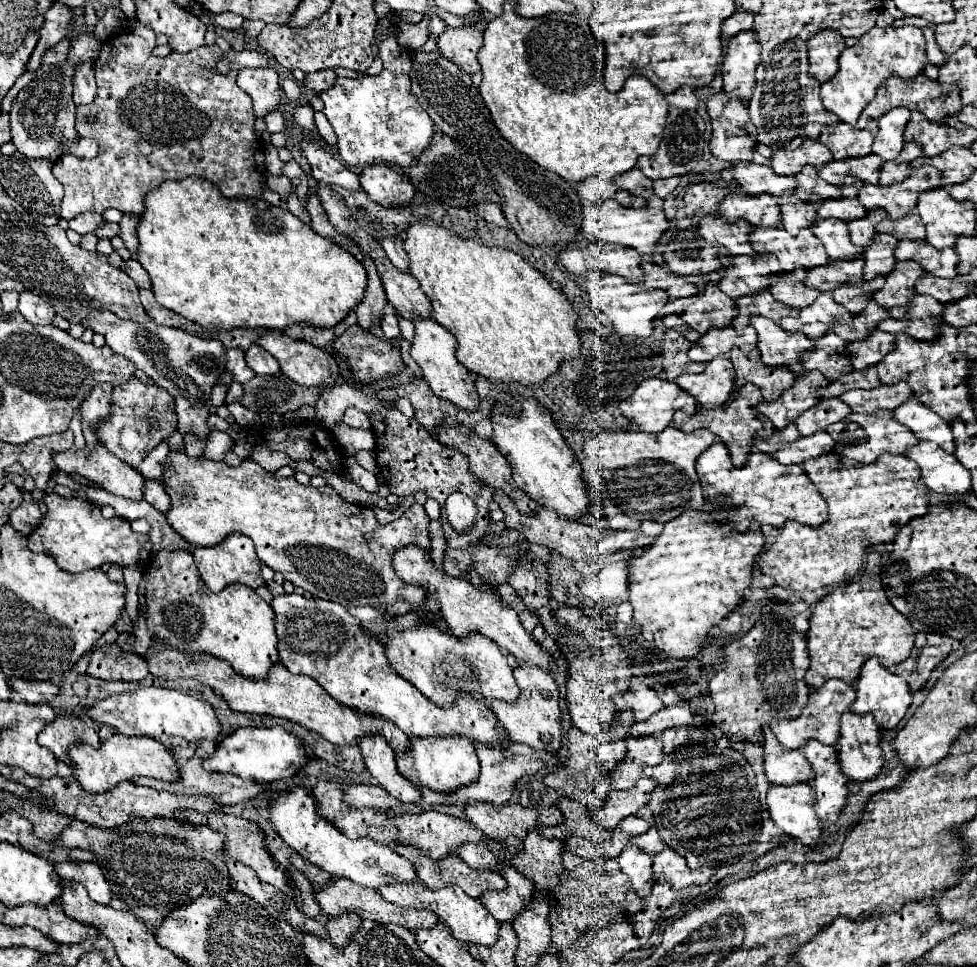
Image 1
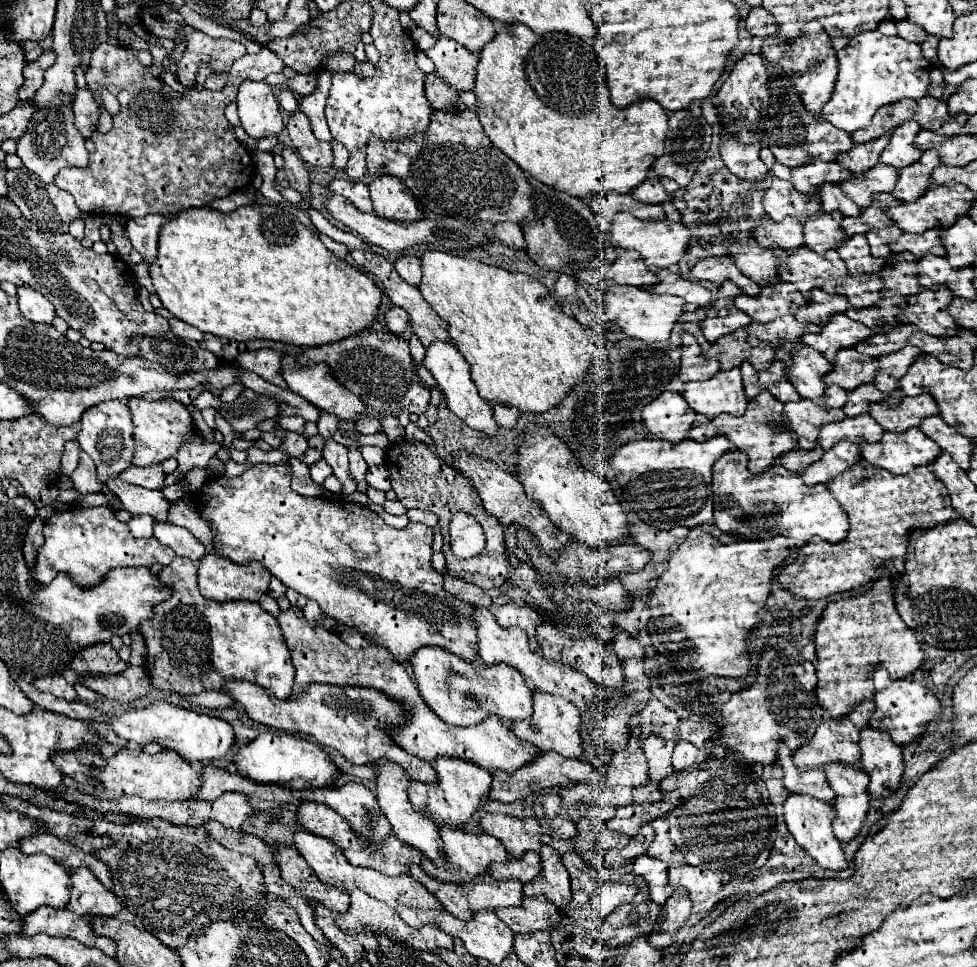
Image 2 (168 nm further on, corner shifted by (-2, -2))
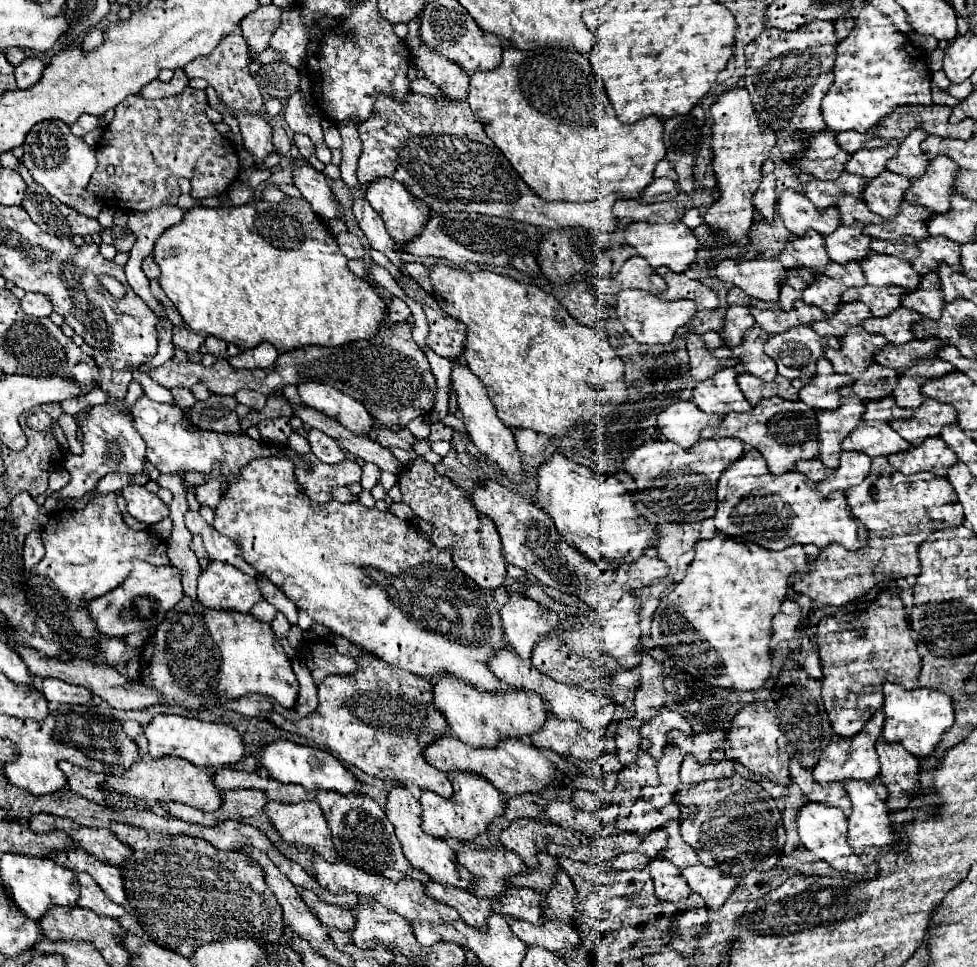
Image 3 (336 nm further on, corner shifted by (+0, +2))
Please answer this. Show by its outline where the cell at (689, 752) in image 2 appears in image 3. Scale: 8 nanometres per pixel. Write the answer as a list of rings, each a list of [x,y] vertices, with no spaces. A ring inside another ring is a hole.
[[[684,756],[682,768],[680,768],[680,780],[684,784],[700,784],[704,780],[714,780],[714,778],[722,778],[722,776],[730,776],[734,772],[732,768],[734,764],[728,760],[724,762],[724,766],[720,766],[718,762],[708,762],[708,764],[698,764],[694,760],[694,756]]]

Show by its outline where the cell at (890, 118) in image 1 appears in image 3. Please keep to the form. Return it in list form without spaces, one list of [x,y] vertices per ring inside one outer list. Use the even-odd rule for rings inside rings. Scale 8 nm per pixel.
[[[914,128],[914,132],[910,132],[910,136],[906,136],[906,140],[900,142],[898,146],[898,156],[890,158],[886,162],[886,168],[890,172],[896,172],[896,174],[902,174],[906,178],[914,178],[914,176],[920,176],[924,174],[926,170],[926,156],[924,152],[920,150],[920,142],[926,138],[928,134],[922,132],[922,128]]]

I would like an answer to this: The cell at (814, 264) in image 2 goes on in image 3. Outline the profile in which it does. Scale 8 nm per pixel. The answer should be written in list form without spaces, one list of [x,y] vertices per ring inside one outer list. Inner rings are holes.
[[[830,262],[822,272],[814,272],[812,284],[808,284],[802,292],[802,300],[806,304],[814,304],[826,314],[836,312],[840,302],[840,294],[850,286],[864,286],[864,274],[858,262],[850,264],[834,264]]]

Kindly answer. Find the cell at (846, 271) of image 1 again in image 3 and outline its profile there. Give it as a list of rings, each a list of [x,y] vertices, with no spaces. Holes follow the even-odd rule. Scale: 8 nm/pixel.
[[[862,286],[854,288],[860,296],[860,300],[870,308],[874,316],[888,316],[892,310],[900,306],[900,296],[906,292],[904,288],[890,286],[890,288],[874,288],[874,286]]]

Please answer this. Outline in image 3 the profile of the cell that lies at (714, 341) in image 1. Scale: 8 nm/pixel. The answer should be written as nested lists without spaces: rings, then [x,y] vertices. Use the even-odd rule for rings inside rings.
[[[742,342],[734,346],[732,352],[740,360],[740,372],[750,372],[752,376],[770,382],[776,376],[776,364],[770,356],[764,354],[762,344],[764,342]]]

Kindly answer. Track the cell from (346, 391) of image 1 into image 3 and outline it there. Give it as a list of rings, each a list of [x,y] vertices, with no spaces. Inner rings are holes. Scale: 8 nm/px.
[[[310,430],[308,432],[308,442],[312,446],[312,454],[322,460],[322,462],[330,462],[330,464],[336,464],[340,462],[342,458],[346,458],[346,454],[342,452],[342,448],[338,446],[336,440],[332,440],[330,436],[326,436],[324,432],[318,432],[318,430]]]

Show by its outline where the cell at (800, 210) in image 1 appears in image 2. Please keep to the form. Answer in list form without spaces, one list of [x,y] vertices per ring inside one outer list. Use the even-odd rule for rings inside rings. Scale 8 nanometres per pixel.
[[[822,214],[822,216],[816,216],[816,220],[804,222],[806,246],[818,252],[820,256],[824,256],[826,250],[836,250],[848,238],[840,226],[840,218],[842,216]]]

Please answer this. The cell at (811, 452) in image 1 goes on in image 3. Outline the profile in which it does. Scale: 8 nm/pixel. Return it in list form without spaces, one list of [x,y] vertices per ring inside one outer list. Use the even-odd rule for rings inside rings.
[[[840,452],[840,466],[832,476],[818,482],[818,490],[822,496],[828,496],[834,490],[844,492],[850,486],[860,484],[870,470],[870,456],[862,456],[862,452]]]

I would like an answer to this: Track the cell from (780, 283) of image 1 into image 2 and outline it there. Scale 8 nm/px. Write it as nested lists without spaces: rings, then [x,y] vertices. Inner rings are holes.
[[[818,296],[814,300],[810,300],[804,308],[800,308],[800,312],[794,314],[796,320],[800,322],[808,322],[808,324],[816,324],[816,326],[824,326],[830,316],[834,316],[836,312],[846,312],[850,306],[846,296]]]

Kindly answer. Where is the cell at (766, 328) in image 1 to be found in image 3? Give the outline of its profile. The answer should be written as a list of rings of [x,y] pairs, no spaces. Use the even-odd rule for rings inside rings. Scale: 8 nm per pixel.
[[[822,358],[816,364],[816,374],[812,380],[800,390],[800,400],[812,408],[824,408],[824,410],[834,410],[838,408],[840,394],[836,394],[836,388],[842,384],[848,384],[854,380],[852,376],[844,374],[834,374],[832,364]]]

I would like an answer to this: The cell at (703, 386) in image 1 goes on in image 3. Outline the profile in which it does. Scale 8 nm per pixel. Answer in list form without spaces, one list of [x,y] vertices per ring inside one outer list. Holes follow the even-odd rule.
[[[722,368],[712,378],[702,380],[692,390],[692,402],[702,412],[714,412],[718,416],[726,416],[728,412],[750,412],[752,406],[746,402],[738,382],[734,368]]]

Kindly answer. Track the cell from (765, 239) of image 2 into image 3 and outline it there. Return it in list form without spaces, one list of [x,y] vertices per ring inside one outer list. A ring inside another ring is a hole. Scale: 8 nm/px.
[[[808,232],[806,236],[796,236],[786,242],[786,248],[776,256],[776,260],[784,268],[794,268],[794,266],[806,266],[812,270],[822,270],[830,258],[826,256],[824,250],[824,240],[822,234],[818,232]]]

